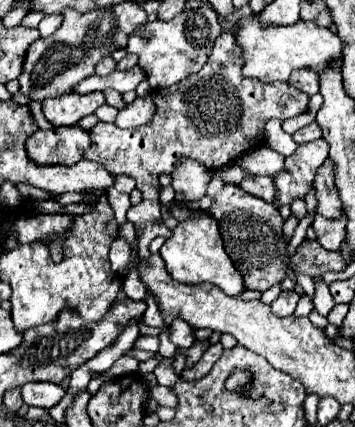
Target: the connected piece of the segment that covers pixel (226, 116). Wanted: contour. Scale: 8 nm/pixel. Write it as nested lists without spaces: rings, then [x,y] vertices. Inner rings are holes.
[[[222,32],[200,72],[168,88],[154,90],[156,114],[146,126],[122,130],[116,124],[98,122],[90,130],[94,144],[84,158],[102,164],[114,176],[132,176],[144,196],[138,206],[128,210],[128,220],[142,232],[138,242],[140,260],[148,260],[148,246],[156,236],[172,236],[170,228],[160,224],[160,174],[172,174],[184,158],[192,158],[210,170],[232,164],[244,152],[264,142],[264,124],[270,118],[286,120],[306,110],[310,98],[304,92],[290,84],[260,84],[260,80],[246,78],[242,74],[242,60],[236,38],[230,32]]]

